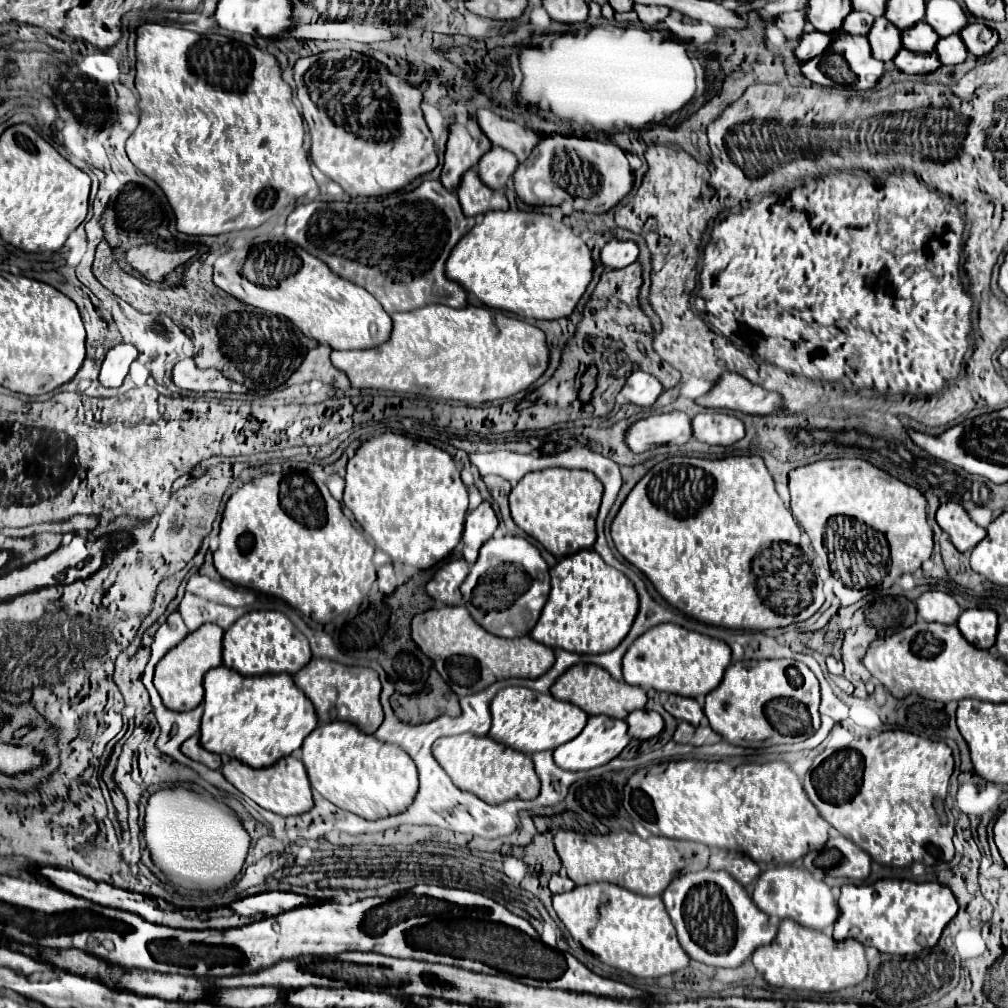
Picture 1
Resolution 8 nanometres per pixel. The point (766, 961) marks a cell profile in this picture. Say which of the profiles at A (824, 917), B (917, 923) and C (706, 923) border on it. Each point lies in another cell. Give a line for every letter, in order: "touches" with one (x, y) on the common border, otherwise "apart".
A: touches (800, 923)
B: touches (852, 939)
C: touches (766, 945)

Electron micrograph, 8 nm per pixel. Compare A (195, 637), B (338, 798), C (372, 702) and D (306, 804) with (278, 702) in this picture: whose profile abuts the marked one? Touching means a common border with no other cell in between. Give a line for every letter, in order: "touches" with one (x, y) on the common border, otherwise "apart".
A: touches (203, 680)
B: touches (305, 737)
C: touches (306, 697)
D: touches (261, 767)

